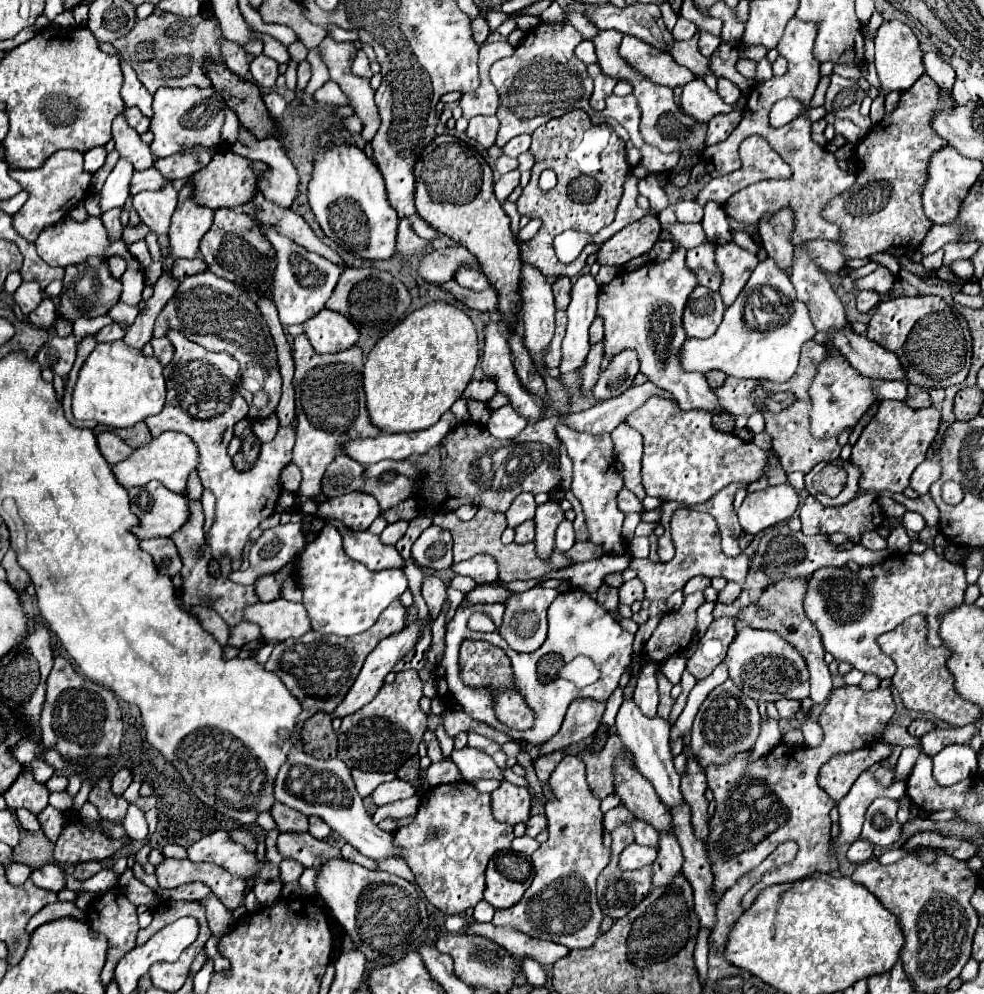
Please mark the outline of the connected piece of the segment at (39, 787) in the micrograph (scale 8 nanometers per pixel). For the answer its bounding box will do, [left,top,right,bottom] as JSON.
[4,766,48,814]

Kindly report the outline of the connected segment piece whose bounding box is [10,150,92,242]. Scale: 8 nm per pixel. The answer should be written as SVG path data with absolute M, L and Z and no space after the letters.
M58 150L40 170L10 170L10 176L30 194L18 214L14 214L14 228L30 242L34 242L46 226L60 222L78 202L86 200L92 182L92 174L84 170L84 154L78 150Z

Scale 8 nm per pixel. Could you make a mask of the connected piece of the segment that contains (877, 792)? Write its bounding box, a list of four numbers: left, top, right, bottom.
[832,770,906,852]

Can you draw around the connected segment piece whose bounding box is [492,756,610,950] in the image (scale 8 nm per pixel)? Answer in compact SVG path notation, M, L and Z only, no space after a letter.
M564 756L548 782L556 800L546 804L550 838L532 854L534 880L518 904L494 912L492 924L512 926L532 938L564 944L570 950L584 950L596 942L604 918L596 902L596 878L608 864L610 850L602 846L600 800L592 796L584 762L576 756Z

